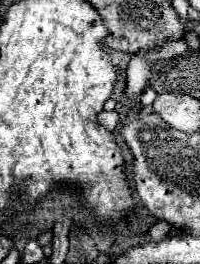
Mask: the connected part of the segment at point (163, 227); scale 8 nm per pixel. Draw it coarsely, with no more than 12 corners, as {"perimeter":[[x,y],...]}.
{"perimeter":[[157,221],[149,229],[153,241],[161,241],[169,235],[171,225],[167,221]]}

